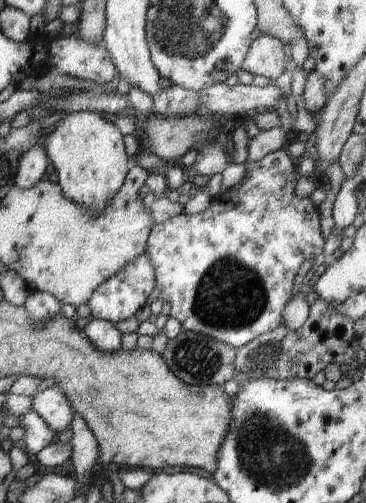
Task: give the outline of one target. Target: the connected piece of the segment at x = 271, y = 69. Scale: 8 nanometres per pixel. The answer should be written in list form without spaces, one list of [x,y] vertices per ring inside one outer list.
[[[261,35],[259,39],[252,41],[242,70],[252,73],[253,76],[277,80],[289,67],[283,47],[284,44],[279,39]]]

